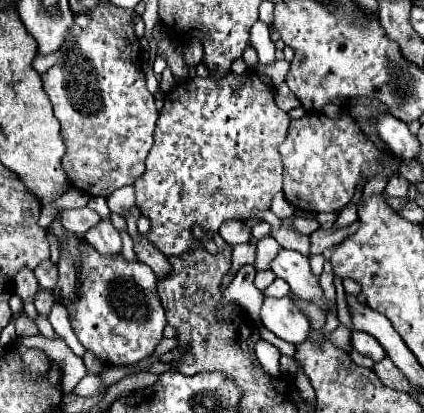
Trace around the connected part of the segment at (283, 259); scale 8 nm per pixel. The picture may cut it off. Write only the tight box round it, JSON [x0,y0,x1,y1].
[272,249,330,313]

